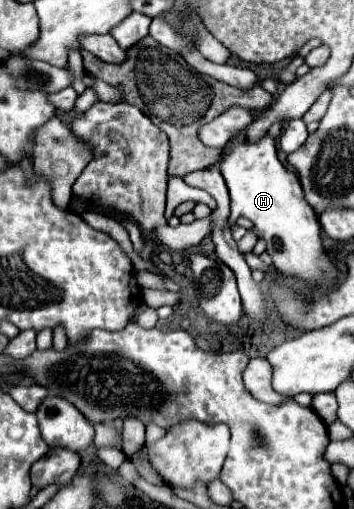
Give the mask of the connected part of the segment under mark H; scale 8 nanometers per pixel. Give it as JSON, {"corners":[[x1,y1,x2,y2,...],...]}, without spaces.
{"corners":[[237,132,225,150,221,160,221,174,227,182,231,194,231,216,233,226,237,218,249,218,259,236,267,242,267,252,273,258,273,266,279,272,299,276,307,282,319,286,329,286,337,274,337,268,325,256,319,238,319,220,313,208,309,208,299,178,289,172,277,158,275,138,271,134,261,136,261,140,249,140,243,132]]}

